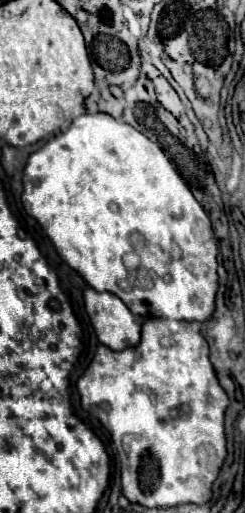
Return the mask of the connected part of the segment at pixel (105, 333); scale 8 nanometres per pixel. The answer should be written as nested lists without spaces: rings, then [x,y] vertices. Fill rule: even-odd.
[[[87,289],[83,299],[101,345],[113,351],[123,351],[127,347],[139,345],[143,325],[141,315],[133,315],[125,303],[111,293],[97,293]]]

